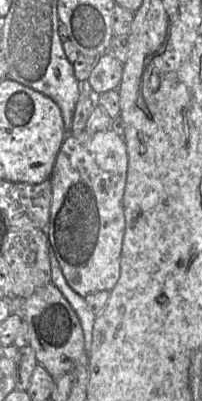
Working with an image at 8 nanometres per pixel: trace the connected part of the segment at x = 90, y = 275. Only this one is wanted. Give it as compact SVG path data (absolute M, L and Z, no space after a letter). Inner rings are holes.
M112 130L89 132L82 131L80 134L67 133L57 154L52 174L49 178L52 187L52 199L50 205L50 217L46 227L46 234L49 246L56 256L62 273L68 285L82 297L98 291L111 291L117 284L120 277L121 251L125 232L125 215L123 207L123 197L126 186L128 170L128 153L126 143L122 136L117 135Z

